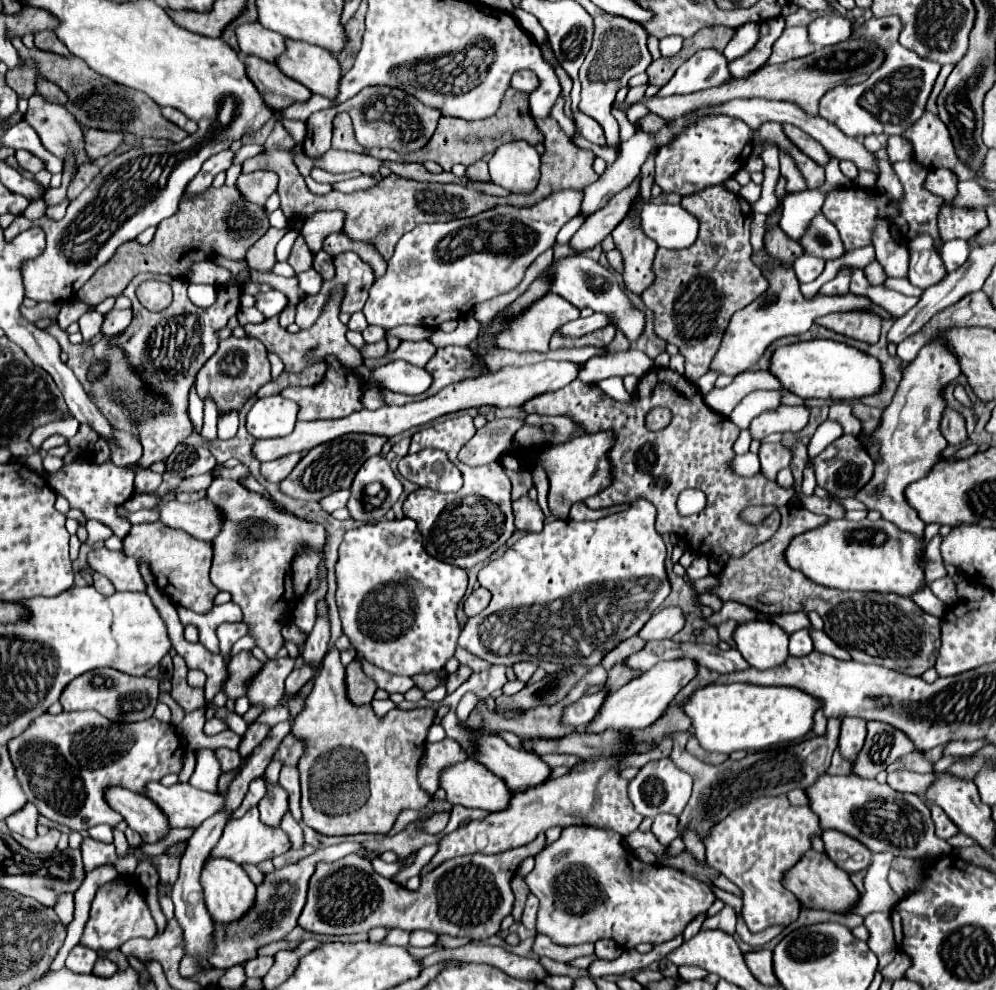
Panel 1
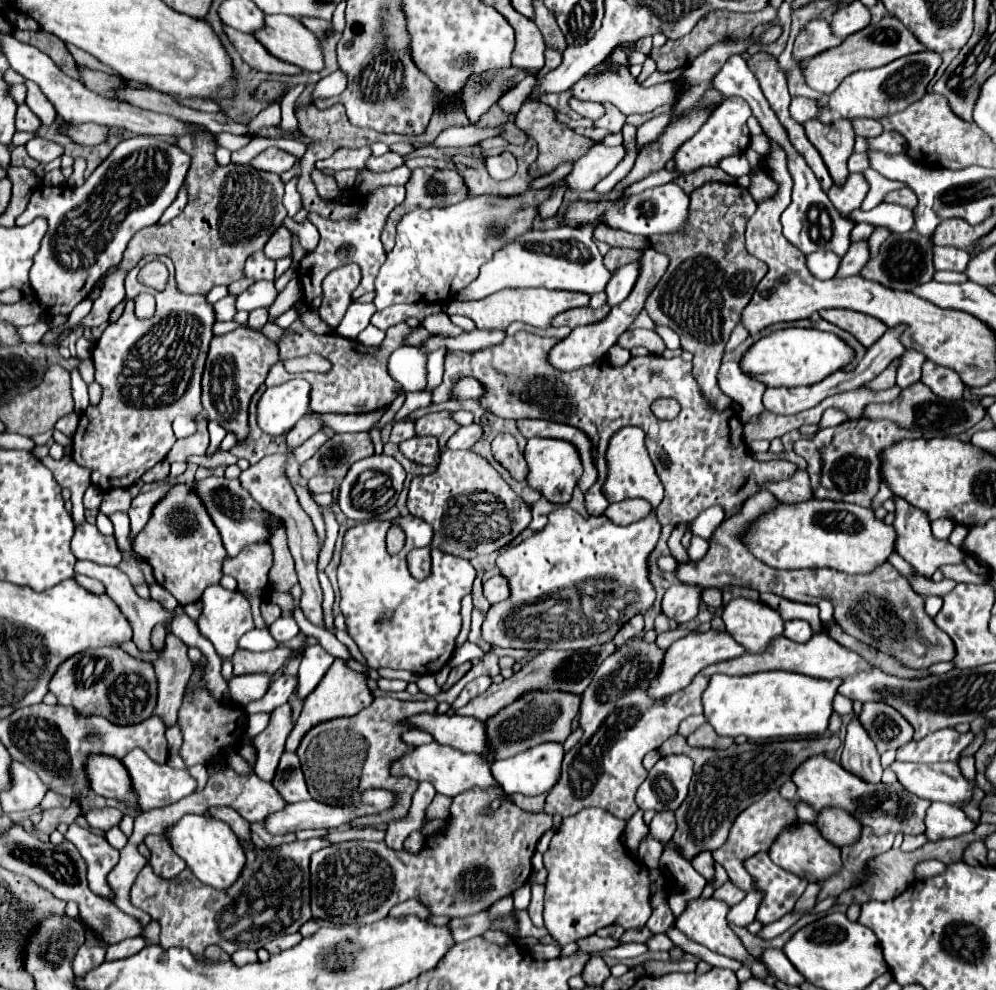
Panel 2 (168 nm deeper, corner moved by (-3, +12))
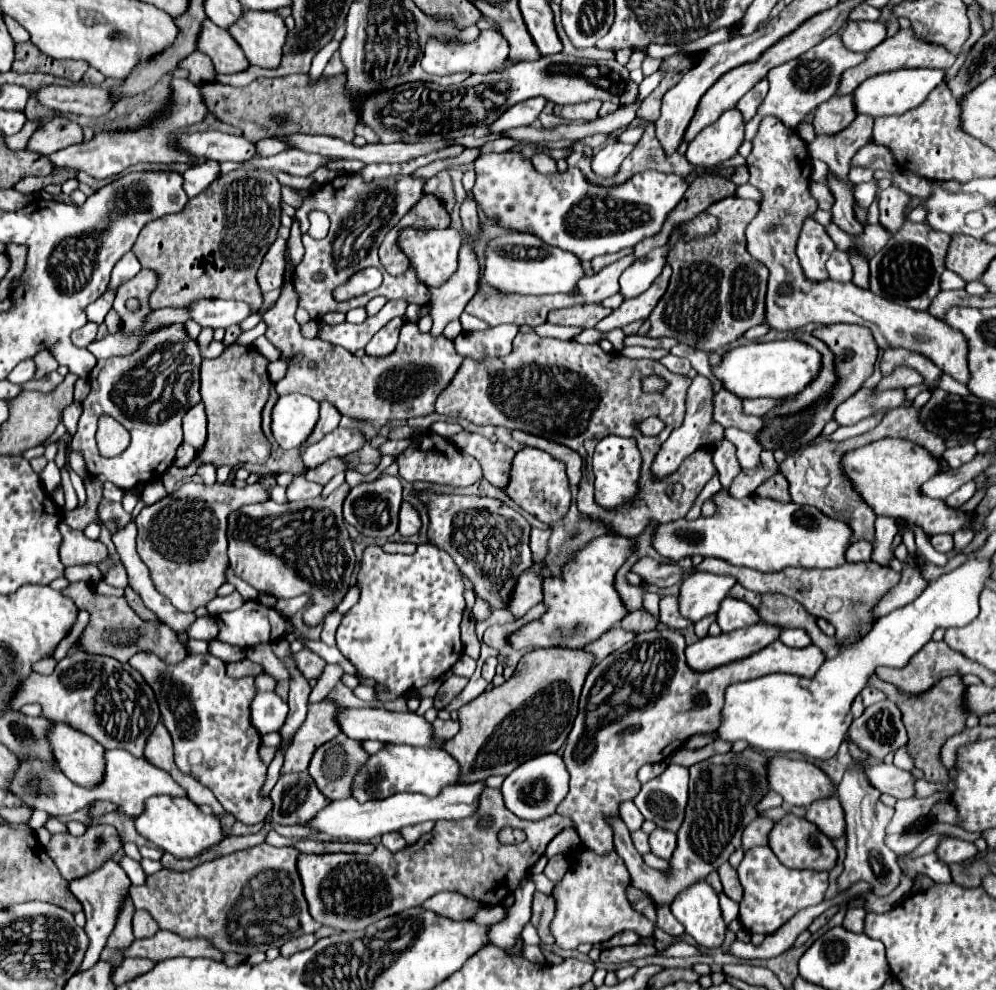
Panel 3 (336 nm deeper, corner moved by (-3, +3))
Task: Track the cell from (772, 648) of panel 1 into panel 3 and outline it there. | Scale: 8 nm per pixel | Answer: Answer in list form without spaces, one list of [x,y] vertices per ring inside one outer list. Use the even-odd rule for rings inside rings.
[[[726,597],[722,603],[720,603],[720,609],[716,613],[716,623],[720,625],[720,629],[724,633],[730,633],[734,629],[740,629],[740,627],[748,627],[748,625],[754,625],[758,623],[760,617],[756,613],[754,607],[750,607],[748,603],[736,599],[736,597]]]

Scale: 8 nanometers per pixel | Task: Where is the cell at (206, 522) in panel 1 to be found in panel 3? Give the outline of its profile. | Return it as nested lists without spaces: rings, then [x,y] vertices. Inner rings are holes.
[[[348,483],[340,485],[328,497],[314,497],[312,501],[296,501],[296,503],[276,503],[272,499],[256,505],[246,505],[240,511],[232,513],[228,519],[228,557],[230,567],[250,583],[260,593],[270,593],[278,599],[290,599],[298,595],[308,595],[310,605],[304,609],[304,623],[314,627],[324,621],[328,613],[332,613],[348,589],[352,587],[354,567],[356,567],[356,553],[352,547],[352,539],[348,535],[344,517],[342,517],[342,503],[352,489]]]

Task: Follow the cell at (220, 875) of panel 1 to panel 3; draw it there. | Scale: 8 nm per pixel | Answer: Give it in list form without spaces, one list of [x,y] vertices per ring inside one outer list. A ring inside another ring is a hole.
[[[156,795],[146,801],[144,813],[136,817],[136,831],[152,841],[156,847],[172,853],[174,857],[186,859],[196,857],[210,845],[216,845],[222,841],[222,825],[214,815],[202,813],[202,809],[190,801],[188,797],[168,797],[168,795]]]

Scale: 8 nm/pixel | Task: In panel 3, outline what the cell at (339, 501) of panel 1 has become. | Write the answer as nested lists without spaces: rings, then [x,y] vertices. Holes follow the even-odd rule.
[[[298,475],[292,479],[292,483],[286,489],[288,501],[302,501],[302,499],[314,499],[322,493],[322,485],[306,481],[304,475]]]

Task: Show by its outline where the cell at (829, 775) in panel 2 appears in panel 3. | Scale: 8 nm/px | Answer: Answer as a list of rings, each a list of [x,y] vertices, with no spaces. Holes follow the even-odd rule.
[[[778,755],[768,759],[768,783],[772,791],[780,793],[784,805],[790,807],[808,807],[816,799],[836,793],[828,775],[810,761]]]

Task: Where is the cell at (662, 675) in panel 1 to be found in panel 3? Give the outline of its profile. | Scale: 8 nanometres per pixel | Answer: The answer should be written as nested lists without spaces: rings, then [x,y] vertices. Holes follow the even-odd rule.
[[[758,621],[750,627],[736,629],[732,633],[720,633],[716,637],[704,637],[686,647],[688,665],[694,671],[710,671],[730,661],[750,657],[780,637],[782,629]]]

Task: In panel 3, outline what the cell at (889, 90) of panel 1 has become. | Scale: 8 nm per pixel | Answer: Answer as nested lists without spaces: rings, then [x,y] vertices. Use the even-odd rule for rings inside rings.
[[[902,69],[896,73],[882,73],[882,75],[870,77],[854,91],[856,111],[872,115],[872,117],[902,115],[902,113],[918,107],[928,97],[928,93],[936,85],[942,83],[942,79],[944,79],[942,69]]]

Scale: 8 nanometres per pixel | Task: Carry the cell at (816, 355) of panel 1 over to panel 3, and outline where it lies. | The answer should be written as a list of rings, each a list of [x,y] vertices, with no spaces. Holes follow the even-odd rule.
[[[784,339],[770,343],[748,343],[744,347],[734,347],[722,355],[720,365],[712,367],[714,377],[722,383],[722,387],[740,399],[752,397],[772,397],[782,399],[800,393],[820,371],[820,353],[810,345]]]

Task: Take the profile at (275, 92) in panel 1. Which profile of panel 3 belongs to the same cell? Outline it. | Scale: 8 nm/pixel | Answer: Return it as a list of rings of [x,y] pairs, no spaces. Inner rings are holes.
[[[206,19],[200,29],[196,49],[212,59],[218,73],[236,73],[248,67],[248,59],[244,57],[240,45],[228,37],[226,29],[216,27],[210,19]]]

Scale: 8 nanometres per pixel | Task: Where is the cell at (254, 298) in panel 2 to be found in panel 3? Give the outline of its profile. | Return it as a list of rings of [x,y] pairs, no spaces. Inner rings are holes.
[[[196,299],[188,305],[188,317],[196,321],[200,327],[230,327],[244,321],[252,315],[250,307],[242,301],[226,301],[226,299]]]

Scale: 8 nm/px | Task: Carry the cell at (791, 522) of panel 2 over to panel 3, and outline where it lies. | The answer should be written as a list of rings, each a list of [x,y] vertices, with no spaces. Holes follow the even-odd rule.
[[[720,489],[710,499],[716,505],[714,515],[658,525],[650,539],[652,547],[670,561],[702,555],[758,571],[780,571],[784,567],[830,569],[844,563],[844,553],[850,547],[850,529],[846,523],[826,517],[816,507],[780,503],[758,495],[734,499],[728,489]]]

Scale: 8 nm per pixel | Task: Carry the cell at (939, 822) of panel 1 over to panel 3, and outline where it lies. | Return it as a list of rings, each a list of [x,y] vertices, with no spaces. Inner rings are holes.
[[[948,837],[940,843],[938,847],[938,857],[946,863],[964,863],[966,859],[974,857],[978,853],[978,849],[974,847],[974,843],[968,843],[968,841],[962,841],[962,839],[954,839],[954,837]]]

